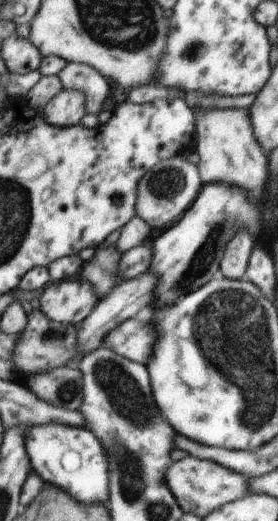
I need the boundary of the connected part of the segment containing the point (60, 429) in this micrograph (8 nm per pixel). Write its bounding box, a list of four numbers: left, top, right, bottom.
[25,424,112,504]

